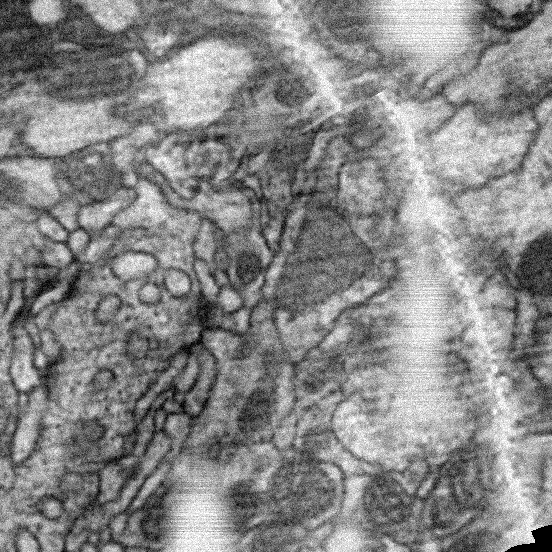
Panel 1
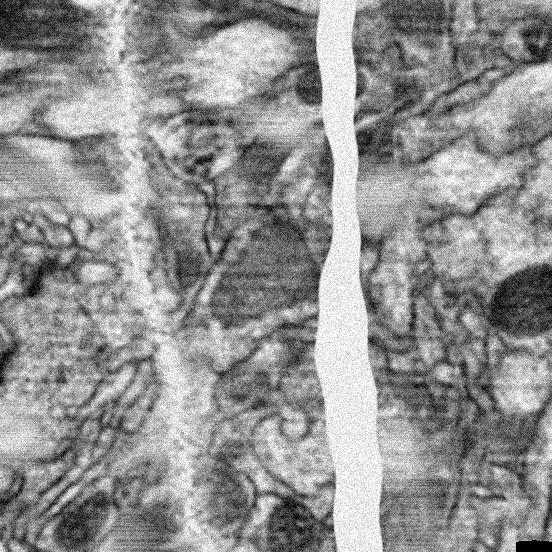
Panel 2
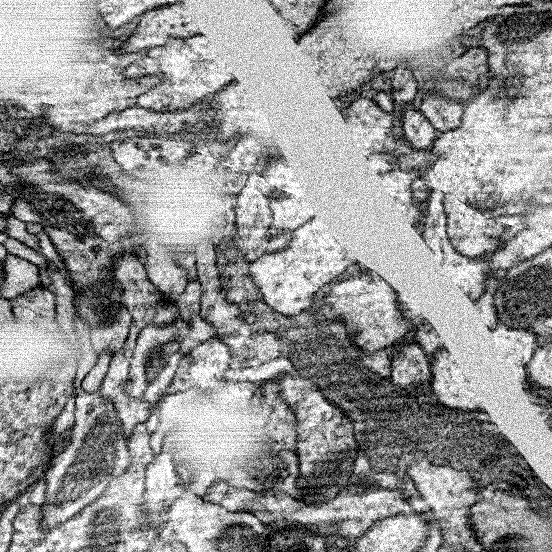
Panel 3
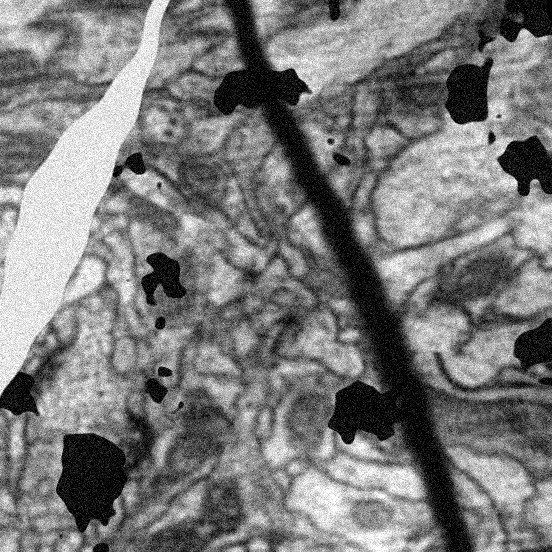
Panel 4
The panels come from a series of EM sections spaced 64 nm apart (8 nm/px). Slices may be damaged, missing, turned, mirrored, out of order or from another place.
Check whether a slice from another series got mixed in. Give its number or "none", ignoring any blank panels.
none

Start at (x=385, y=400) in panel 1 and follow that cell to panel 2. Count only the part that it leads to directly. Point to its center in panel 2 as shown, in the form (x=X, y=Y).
(x=278, y=398)

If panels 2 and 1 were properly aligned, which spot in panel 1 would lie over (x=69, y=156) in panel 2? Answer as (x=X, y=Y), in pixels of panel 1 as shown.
(x=60, y=173)

